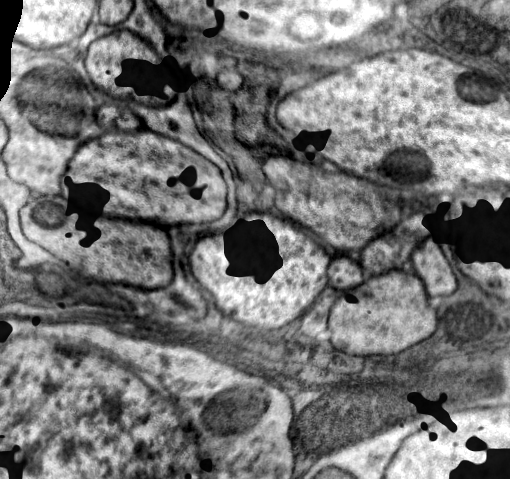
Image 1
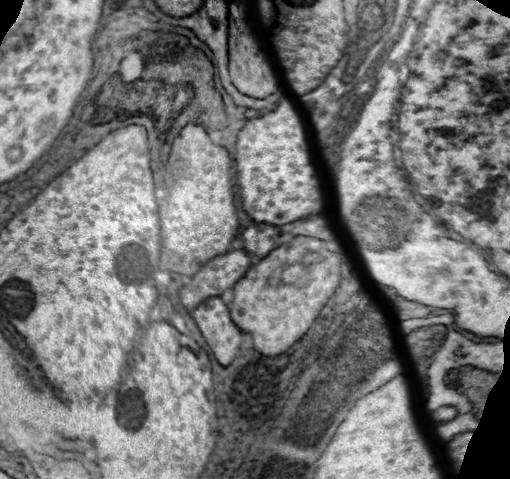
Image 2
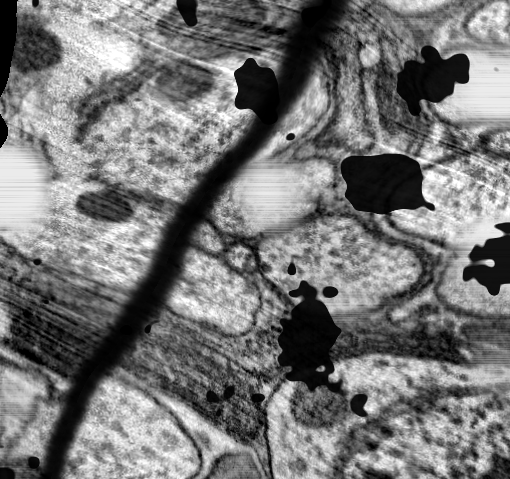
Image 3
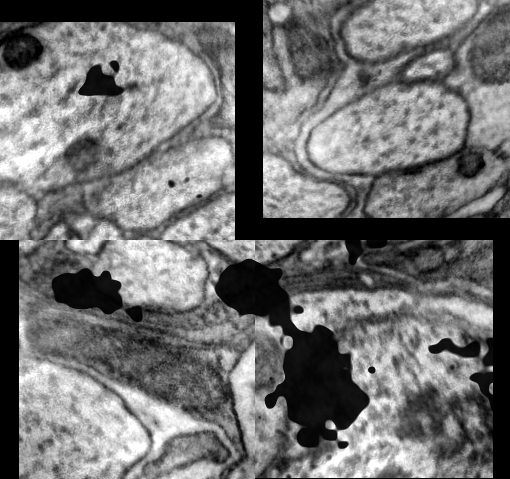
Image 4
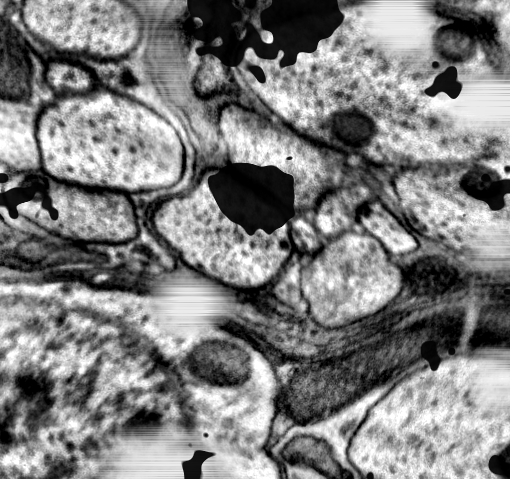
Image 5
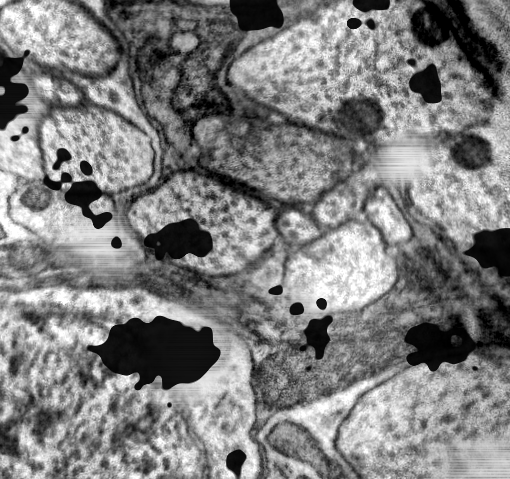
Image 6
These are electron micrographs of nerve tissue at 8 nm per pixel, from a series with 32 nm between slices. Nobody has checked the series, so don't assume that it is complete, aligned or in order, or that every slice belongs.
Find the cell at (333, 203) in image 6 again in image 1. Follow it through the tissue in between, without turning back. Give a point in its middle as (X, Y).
(392, 251)

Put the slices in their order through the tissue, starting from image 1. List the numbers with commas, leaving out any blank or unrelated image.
1, 6, 2, 5, 3, 4

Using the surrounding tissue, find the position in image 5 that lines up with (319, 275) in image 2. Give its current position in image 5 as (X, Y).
(332, 308)

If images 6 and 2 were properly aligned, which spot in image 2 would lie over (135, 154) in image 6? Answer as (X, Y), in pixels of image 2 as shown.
(251, 70)

